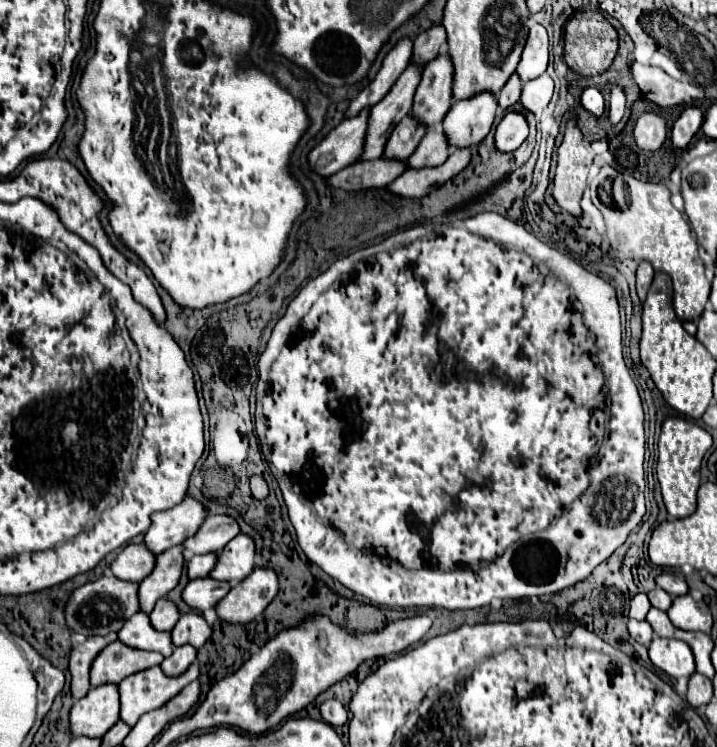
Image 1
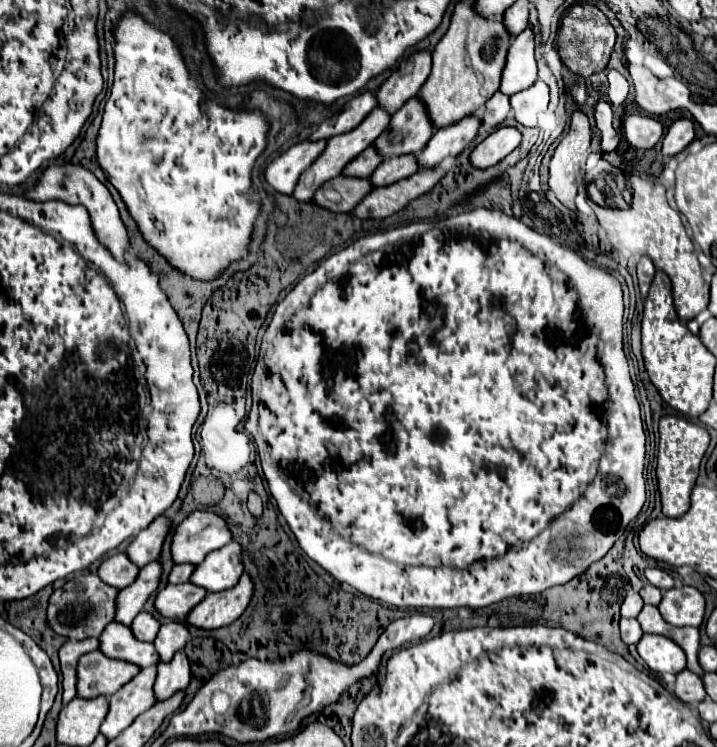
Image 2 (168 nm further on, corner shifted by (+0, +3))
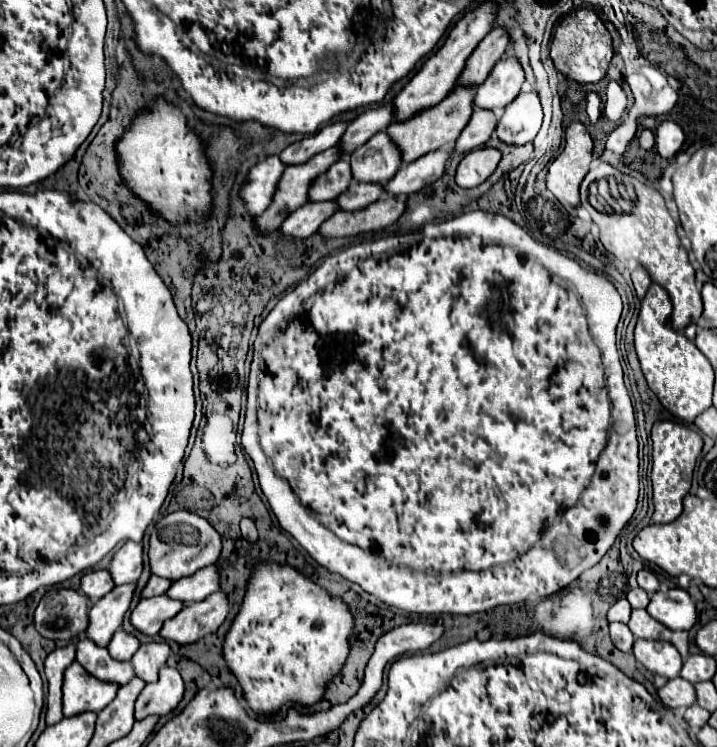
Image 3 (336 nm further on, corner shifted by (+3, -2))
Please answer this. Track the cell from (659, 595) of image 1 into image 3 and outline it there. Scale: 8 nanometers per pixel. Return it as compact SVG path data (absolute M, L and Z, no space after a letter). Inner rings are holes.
M638 587L638 589L632 589L628 593L628 601L630 601L632 609L646 609L648 603L650 603L650 595L644 589Z

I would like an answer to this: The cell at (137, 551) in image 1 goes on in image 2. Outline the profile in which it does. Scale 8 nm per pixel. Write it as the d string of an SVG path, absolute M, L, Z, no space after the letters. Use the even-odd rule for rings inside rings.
M113 554L107 560L103 560L103 564L97 570L97 576L105 584L121 590L135 580L137 572L139 572L139 568L133 562L129 562L129 558L125 554Z

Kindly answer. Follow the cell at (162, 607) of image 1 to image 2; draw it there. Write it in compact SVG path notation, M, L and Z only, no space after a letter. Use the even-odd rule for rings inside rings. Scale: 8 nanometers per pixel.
M141 612L137 614L137 618L133 620L131 624L131 630L133 630L133 636L141 642L153 642L153 638L157 636L157 630L159 630L159 620L153 616L153 614L147 614L147 612Z

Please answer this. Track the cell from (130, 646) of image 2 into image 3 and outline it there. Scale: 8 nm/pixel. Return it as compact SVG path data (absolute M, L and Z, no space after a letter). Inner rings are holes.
M80 639L78 641L78 663L86 667L94 677L102 681L112 681L112 683L128 683L134 677L134 667L130 661L118 661L112 659L106 647L100 647L92 643L92 639Z

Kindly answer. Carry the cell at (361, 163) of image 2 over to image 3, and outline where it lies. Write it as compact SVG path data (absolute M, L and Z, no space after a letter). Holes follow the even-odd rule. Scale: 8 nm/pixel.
M340 159L330 171L318 177L310 187L310 199L336 199L352 183L352 169L346 159Z

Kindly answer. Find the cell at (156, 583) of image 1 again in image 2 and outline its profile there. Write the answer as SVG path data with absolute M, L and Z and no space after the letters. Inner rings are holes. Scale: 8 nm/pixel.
M151 562L145 568L141 568L137 578L133 580L133 584L119 590L119 594L117 594L117 614L115 614L113 620L129 626L133 622L133 618L141 612L145 600L157 590L159 576L161 576L159 562Z

